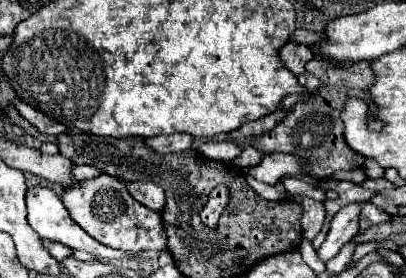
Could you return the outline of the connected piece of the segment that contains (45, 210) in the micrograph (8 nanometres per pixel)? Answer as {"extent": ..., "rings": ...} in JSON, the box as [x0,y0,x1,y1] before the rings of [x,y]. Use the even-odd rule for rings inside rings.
{"extent":[27,187,131,259],"rings":[[[31,187],[27,191],[27,219],[29,219],[29,225],[35,229],[35,233],[41,237],[41,239],[49,239],[49,241],[55,241],[55,243],[63,243],[71,249],[83,249],[87,251],[89,255],[93,255],[95,259],[127,259],[131,257],[131,253],[125,253],[125,251],[115,251],[111,247],[105,247],[101,245],[99,241],[95,241],[93,237],[89,237],[67,213],[65,205],[61,203],[61,199],[47,187]]]}

